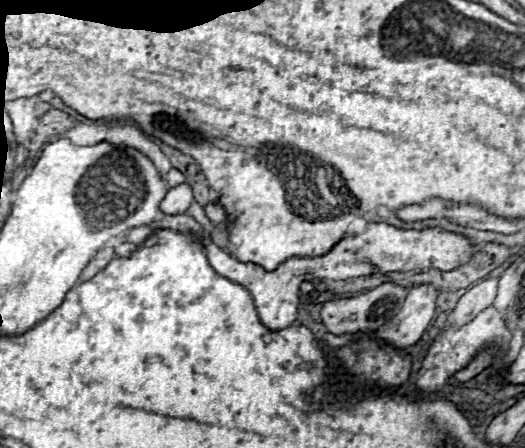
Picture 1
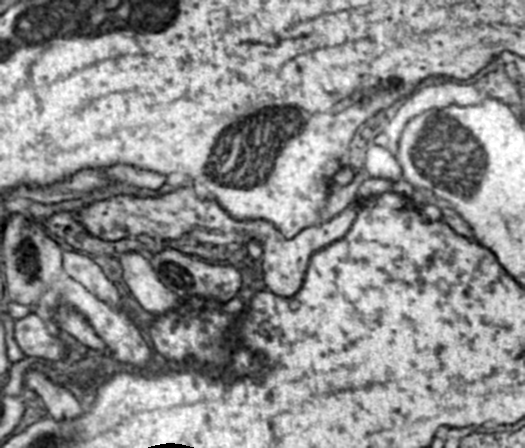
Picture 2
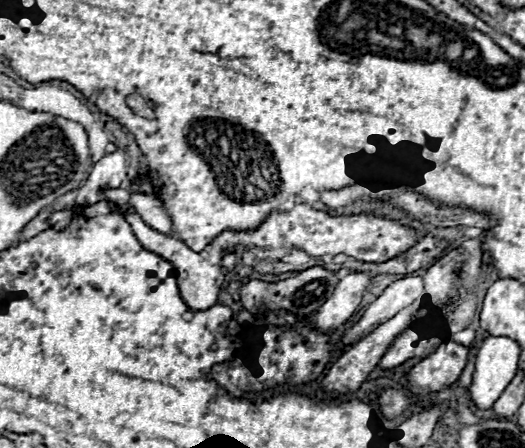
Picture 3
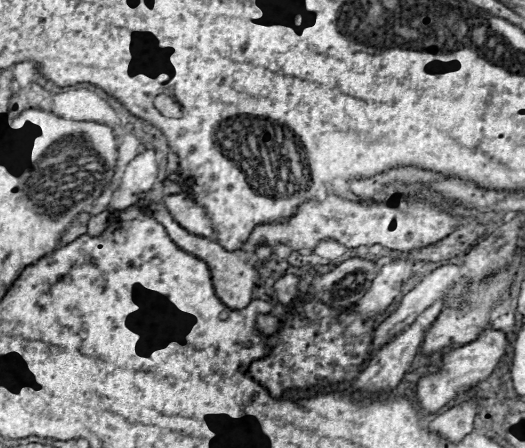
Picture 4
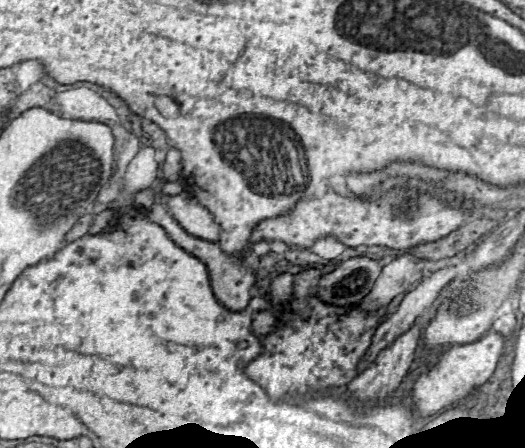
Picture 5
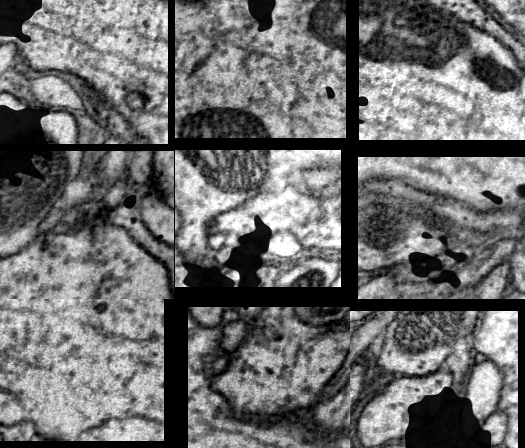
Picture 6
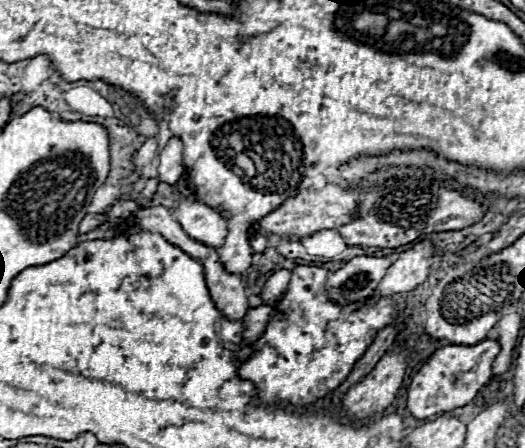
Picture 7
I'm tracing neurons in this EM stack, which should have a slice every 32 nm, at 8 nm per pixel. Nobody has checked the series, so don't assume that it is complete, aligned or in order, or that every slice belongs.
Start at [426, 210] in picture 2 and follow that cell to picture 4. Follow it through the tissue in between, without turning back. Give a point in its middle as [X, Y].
[99, 222]

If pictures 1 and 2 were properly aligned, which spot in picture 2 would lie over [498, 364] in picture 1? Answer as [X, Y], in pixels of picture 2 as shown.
[63, 335]

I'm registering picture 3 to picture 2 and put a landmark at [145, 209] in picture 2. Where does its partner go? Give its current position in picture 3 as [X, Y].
[342, 230]

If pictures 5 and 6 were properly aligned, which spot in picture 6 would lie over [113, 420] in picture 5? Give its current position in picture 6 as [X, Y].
[56, 409]

